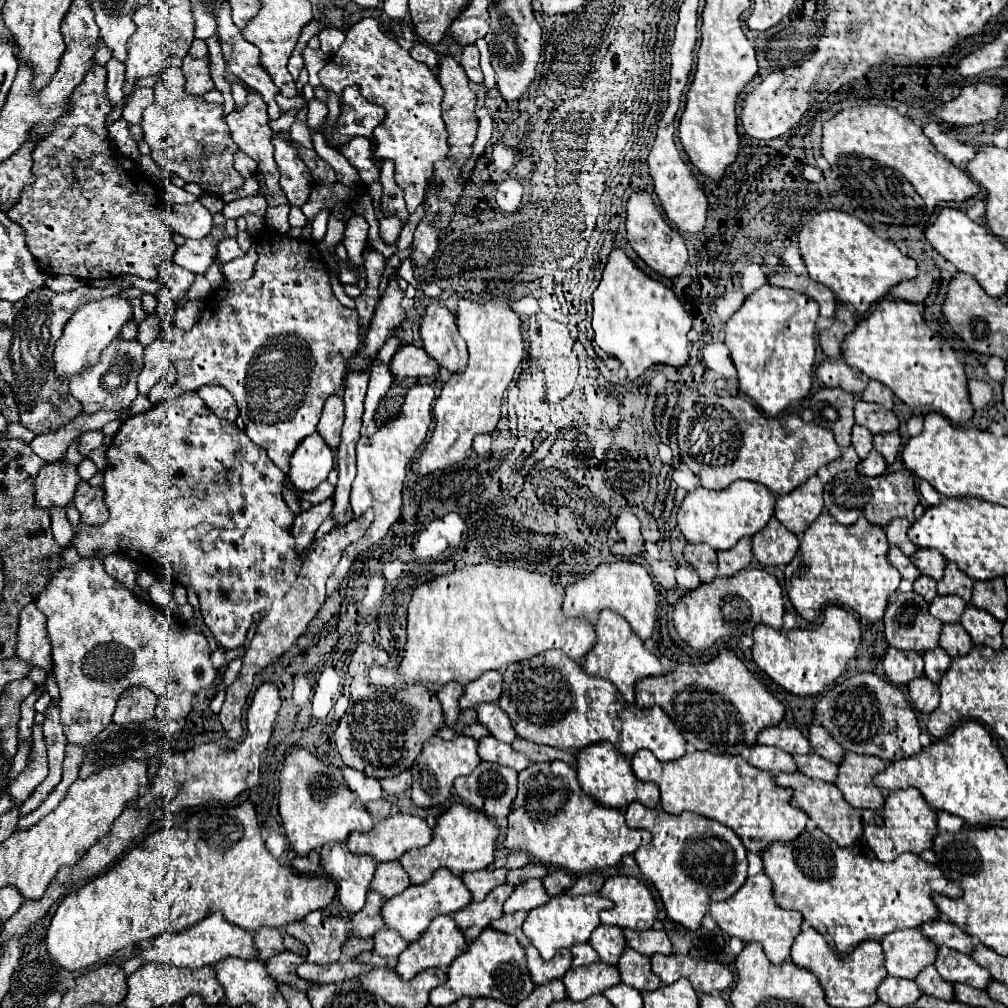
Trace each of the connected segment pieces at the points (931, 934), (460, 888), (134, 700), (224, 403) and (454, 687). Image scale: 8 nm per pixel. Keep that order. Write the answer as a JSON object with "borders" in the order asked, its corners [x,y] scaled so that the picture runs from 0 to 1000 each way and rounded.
{"borders":[[[[923,913],[913,919],[913,925],[917,925],[917,929],[921,929],[929,938],[940,938],[956,946],[962,946],[962,942],[966,940],[966,933],[944,915]]],[[[437,861],[431,865],[431,869],[423,877],[417,877],[417,879],[409,877],[399,887],[385,891],[381,895],[377,907],[385,921],[393,923],[401,933],[409,935],[409,933],[417,931],[417,927],[421,925],[421,921],[425,921],[429,911],[433,911],[437,907],[448,907],[464,897],[466,897],[466,885],[460,879],[460,875],[456,873],[456,869],[444,865],[442,861]]],[[[143,681],[127,683],[113,704],[113,716],[127,718],[127,716],[143,716],[153,710],[155,704],[155,690]]],[[[200,383],[194,391],[202,397],[202,401],[216,415],[222,415],[226,419],[232,419],[236,415],[234,399],[232,399],[232,395],[228,393],[228,389],[224,385],[218,385],[218,383]]],[[[444,677],[440,679],[437,685],[435,685],[435,694],[438,698],[438,704],[440,704],[440,716],[444,720],[450,720],[450,716],[454,714],[454,708],[456,708],[456,702],[454,702],[454,690],[458,688],[458,679],[454,677]]]]}

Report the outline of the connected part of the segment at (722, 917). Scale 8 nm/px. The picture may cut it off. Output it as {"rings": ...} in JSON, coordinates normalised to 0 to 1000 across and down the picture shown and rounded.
{"rings":[[[754,865],[738,875],[738,879],[724,889],[718,895],[706,895],[704,897],[704,909],[710,913],[710,917],[722,927],[730,929],[736,935],[752,935],[756,937],[762,952],[766,956],[776,956],[784,948],[784,938],[790,927],[794,925],[796,907],[792,903],[778,903],[770,899],[766,889],[766,877],[764,873]]]}

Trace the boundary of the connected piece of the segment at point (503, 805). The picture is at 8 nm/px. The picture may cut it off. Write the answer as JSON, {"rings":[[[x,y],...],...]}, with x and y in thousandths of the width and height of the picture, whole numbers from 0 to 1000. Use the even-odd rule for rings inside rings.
{"rings":[[[476,756],[468,768],[450,774],[450,784],[460,798],[486,812],[502,812],[512,790],[512,768],[512,764],[490,756]]]}

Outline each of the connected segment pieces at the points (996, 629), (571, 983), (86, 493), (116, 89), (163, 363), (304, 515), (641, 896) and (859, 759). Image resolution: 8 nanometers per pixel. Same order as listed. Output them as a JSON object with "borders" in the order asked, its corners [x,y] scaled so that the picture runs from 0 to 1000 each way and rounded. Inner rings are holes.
{"borders":[[[[960,599],[960,603],[956,605],[952,619],[958,623],[958,627],[964,631],[966,639],[976,639],[982,643],[992,645],[994,643],[994,617],[984,613],[982,607],[976,607],[964,599]]],[[[589,954],[575,960],[565,960],[560,970],[562,986],[569,994],[577,994],[589,986],[595,986],[599,980],[605,980],[615,974],[615,966],[611,958]]],[[[79,478],[77,486],[73,490],[73,502],[77,504],[77,508],[85,520],[103,520],[103,516],[107,516],[103,486],[97,482]]],[[[111,56],[111,58],[107,60],[105,67],[107,67],[107,81],[105,81],[107,97],[109,97],[111,105],[113,105],[113,103],[119,103],[119,99],[121,99],[119,87],[121,87],[121,83],[123,83],[123,71],[125,71],[125,65],[123,65],[123,62],[119,62],[117,58]]],[[[155,333],[153,339],[143,345],[143,365],[137,373],[137,389],[147,391],[147,387],[167,371],[169,363],[169,345],[159,333]]],[[[321,496],[319,500],[312,500],[308,506],[300,506],[298,510],[294,510],[290,520],[290,534],[296,550],[300,550],[300,546],[312,536],[313,526],[325,514],[327,508],[329,508],[329,498]]],[[[607,869],[599,875],[595,889],[609,895],[609,901],[595,905],[597,917],[625,923],[647,921],[651,913],[651,897],[645,883],[633,871]]],[[[839,746],[835,756],[831,758],[829,782],[847,802],[871,804],[877,798],[877,790],[865,778],[865,770],[873,762],[877,762],[877,756],[869,750],[853,750],[847,746]]]]}

